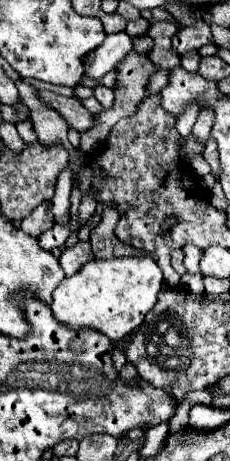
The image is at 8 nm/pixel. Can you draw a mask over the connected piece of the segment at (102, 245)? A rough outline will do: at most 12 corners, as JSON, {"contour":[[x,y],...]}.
{"contour":[[102,210],[102,222],[90,234],[96,258],[114,256],[157,256],[124,246],[116,240],[114,228],[118,210]]}

